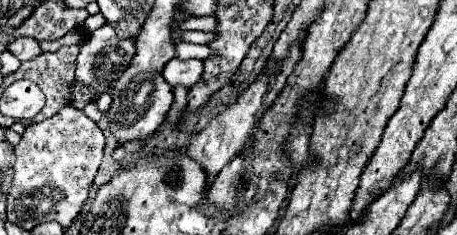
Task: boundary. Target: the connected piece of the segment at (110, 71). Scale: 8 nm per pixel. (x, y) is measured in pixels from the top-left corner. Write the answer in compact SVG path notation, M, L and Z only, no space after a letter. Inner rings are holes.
M108 24L94 30L84 46L80 48L76 60L76 80L94 86L94 82L112 80L112 84L122 76L122 70L130 64L134 56L134 40L120 40Z

